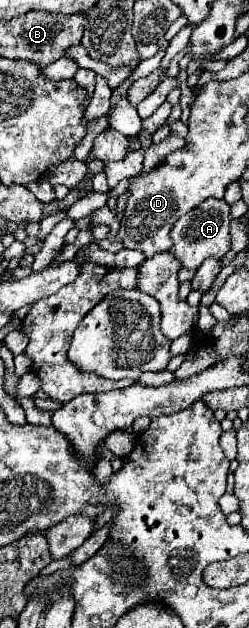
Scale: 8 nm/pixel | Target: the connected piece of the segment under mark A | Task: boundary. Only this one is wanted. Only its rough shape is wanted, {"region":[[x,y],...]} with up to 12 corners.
{"region":[[206,199],[170,231],[182,267],[230,249],[230,205]]}

